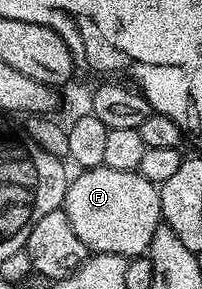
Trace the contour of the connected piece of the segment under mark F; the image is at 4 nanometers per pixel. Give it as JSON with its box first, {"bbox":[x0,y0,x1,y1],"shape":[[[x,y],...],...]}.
{"bbox":[64,165,163,260],"shape":[[[103,165],[91,170],[82,170],[75,178],[73,175],[69,179],[66,188],[64,209],[68,216],[68,224],[72,224],[76,236],[80,236],[80,244],[84,244],[87,251],[95,254],[115,254],[127,260],[141,258],[149,251],[156,228],[163,225],[162,205],[158,191],[159,187],[144,180],[144,176],[137,170],[119,172],[117,168]]]}

